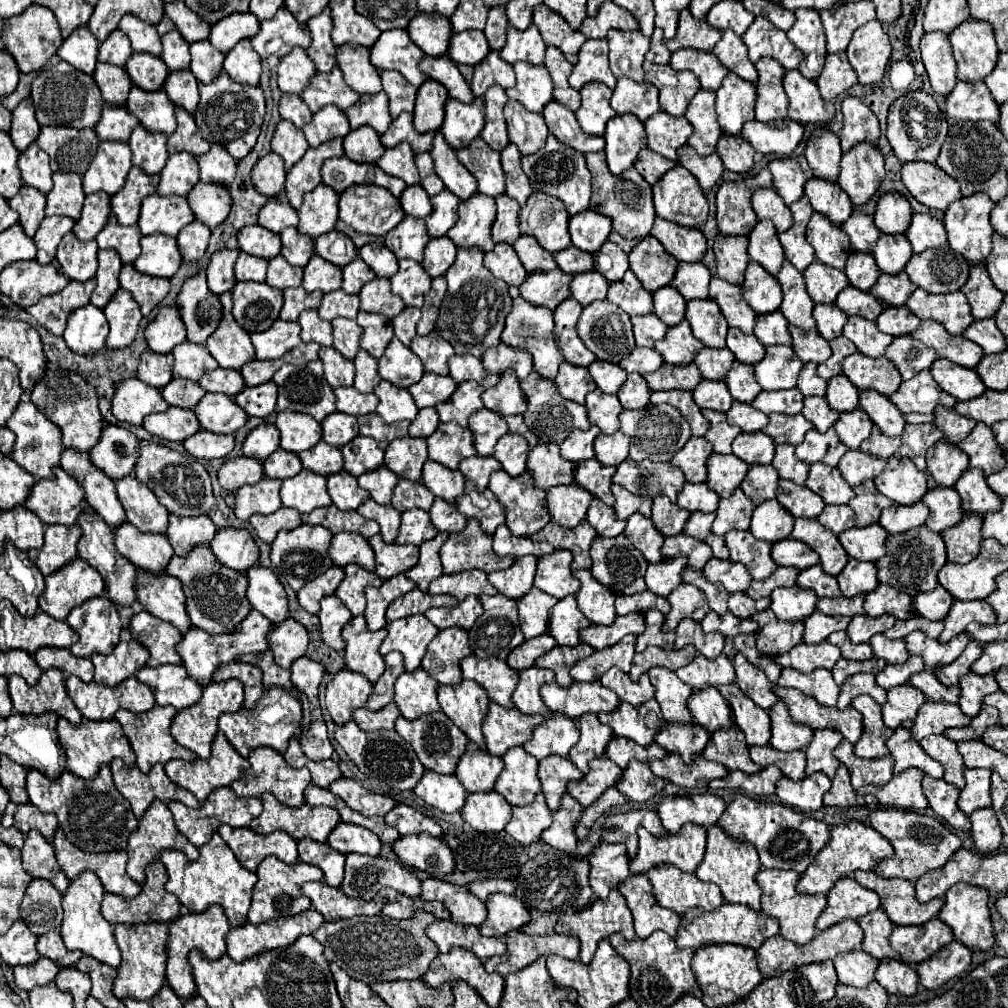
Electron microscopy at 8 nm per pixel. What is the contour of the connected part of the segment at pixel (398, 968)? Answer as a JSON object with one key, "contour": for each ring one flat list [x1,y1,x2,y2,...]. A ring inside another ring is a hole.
{"contour":[[418,913,414,921,398,921,384,915,352,917,346,921,324,923,314,937,324,945,324,957,330,963,340,965,350,977,372,985,376,981,416,981,422,979,432,959,436,959,436,943,428,939,428,925,438,919,432,913]]}

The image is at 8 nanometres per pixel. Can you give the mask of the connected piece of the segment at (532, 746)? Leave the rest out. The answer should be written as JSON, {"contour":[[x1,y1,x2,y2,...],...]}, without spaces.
{"contour":[[554,713,552,719,546,719,544,725,536,727,536,733,532,733,532,741,528,741,524,749,538,761,546,759,548,755,568,757,578,739,578,723,560,713]]}

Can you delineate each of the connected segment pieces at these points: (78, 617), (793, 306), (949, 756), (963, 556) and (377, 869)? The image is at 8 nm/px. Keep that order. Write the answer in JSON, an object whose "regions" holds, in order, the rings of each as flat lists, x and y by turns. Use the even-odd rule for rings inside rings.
{"regions":[[[92,597,76,607,66,623,78,633,78,643,72,645,74,657,90,657,92,653,108,655,120,641,122,621,116,605,106,597]],[[784,261,776,279,780,281,782,293,784,293,780,311,784,313,788,323,800,329,812,329,814,327,814,317,812,317,814,303,806,293,802,273,796,271,796,267,790,261]],[[932,735,932,737,926,737,924,741,920,741,920,745,932,759,942,763,944,781,958,789,964,789,964,775,962,775,964,765,962,765,960,753,956,749,956,743,948,741,942,735]],[[964,515,962,525,958,525,956,529,946,529,942,533,948,551,948,561,964,565,978,557,982,543,980,525,982,525,982,515]],[[360,853,346,855,346,875,340,885,346,897,372,901,372,897,384,887,392,887,406,897,420,897,418,877,398,861]]]}

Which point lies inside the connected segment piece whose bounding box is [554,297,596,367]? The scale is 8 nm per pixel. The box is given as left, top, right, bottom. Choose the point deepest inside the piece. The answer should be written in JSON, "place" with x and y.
{"place":[566,315]}

